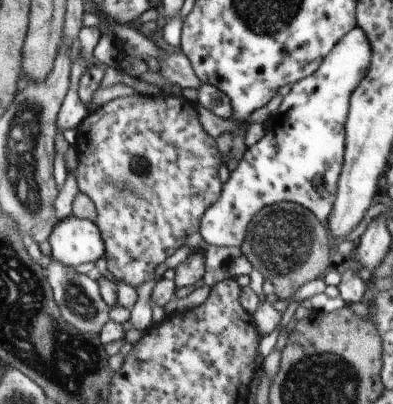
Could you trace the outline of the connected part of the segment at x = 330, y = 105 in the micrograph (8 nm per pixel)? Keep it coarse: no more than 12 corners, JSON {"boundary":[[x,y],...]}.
{"boundary":[[345,33],[294,82],[202,215],[240,247],[260,208],[330,213],[352,90],[371,49]]}

